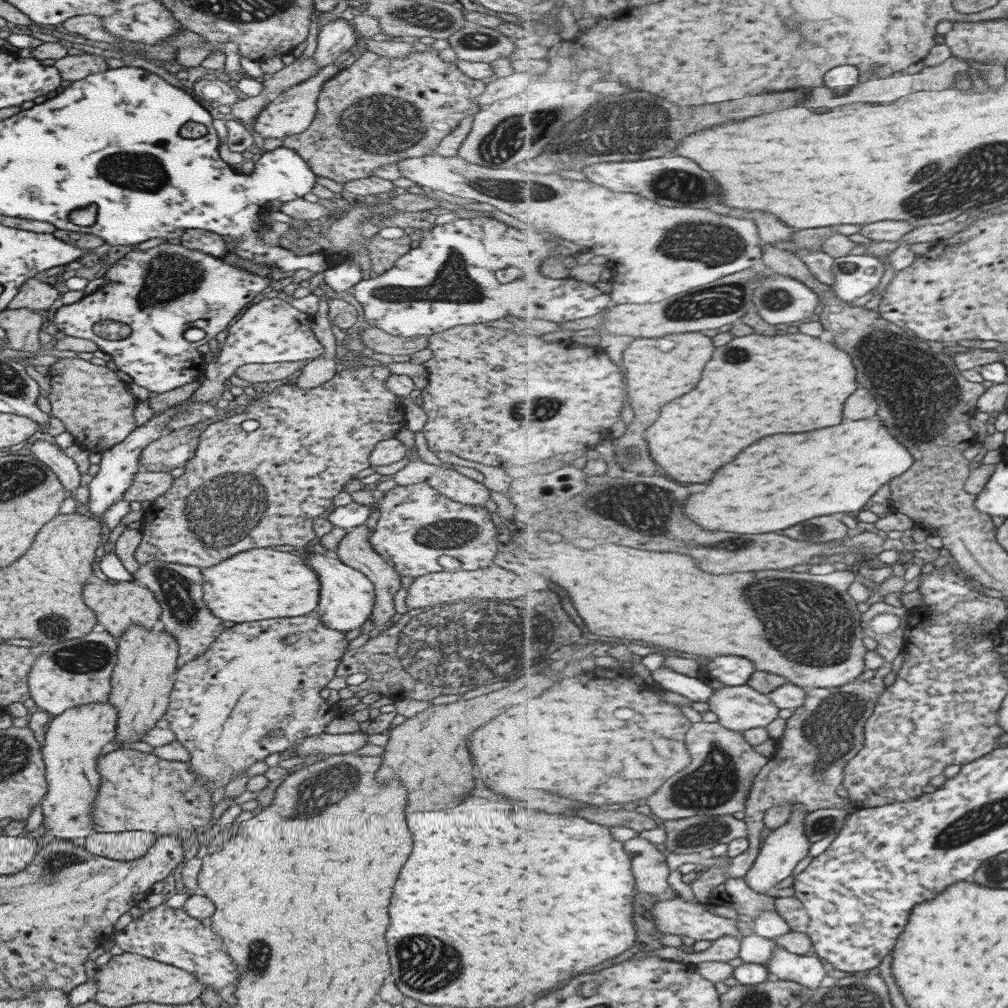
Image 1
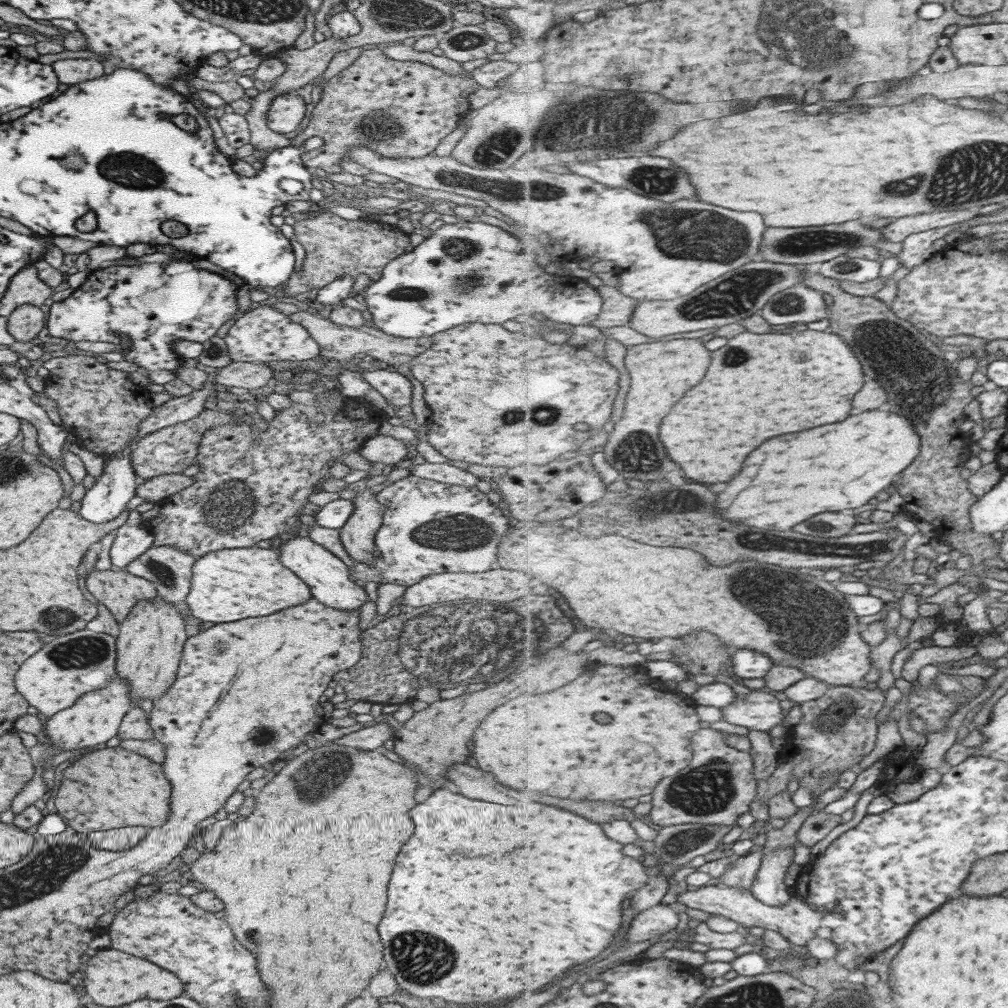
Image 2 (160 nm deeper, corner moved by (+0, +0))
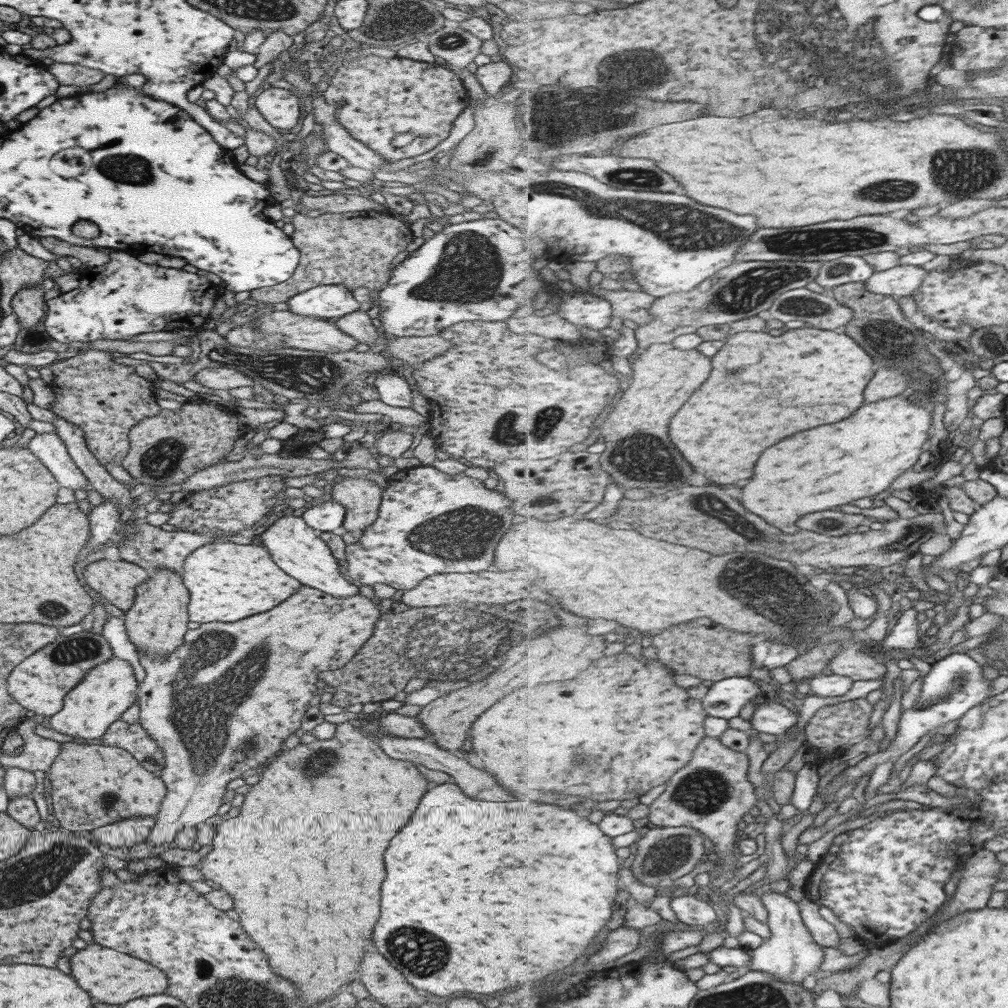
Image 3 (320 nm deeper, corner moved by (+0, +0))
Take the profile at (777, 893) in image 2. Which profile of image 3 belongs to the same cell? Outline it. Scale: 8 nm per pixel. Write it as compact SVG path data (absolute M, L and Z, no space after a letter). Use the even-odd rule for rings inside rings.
M766 890L761 900L769 911L768 926L771 928L771 936L751 952L750 970L766 972L780 980L801 984L809 974L813 975L820 968L826 955L824 947L818 944L809 928L803 924L800 904L786 893Z

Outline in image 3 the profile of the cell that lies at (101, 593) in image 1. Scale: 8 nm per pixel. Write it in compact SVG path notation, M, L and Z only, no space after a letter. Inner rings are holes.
M100 559L83 570L84 582L103 599L125 612L134 601L134 588L147 580L150 572L121 559Z

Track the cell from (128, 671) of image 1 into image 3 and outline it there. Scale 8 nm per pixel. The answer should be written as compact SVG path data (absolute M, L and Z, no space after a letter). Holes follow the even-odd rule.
M159 567L152 569L147 580L139 583L134 591L134 601L124 612L124 629L126 630L127 640L133 643L137 654L165 658L181 646L183 635L187 630L187 627L185 627L185 624L189 621L188 612L186 611L188 605L187 585L182 582L182 577L175 571Z

